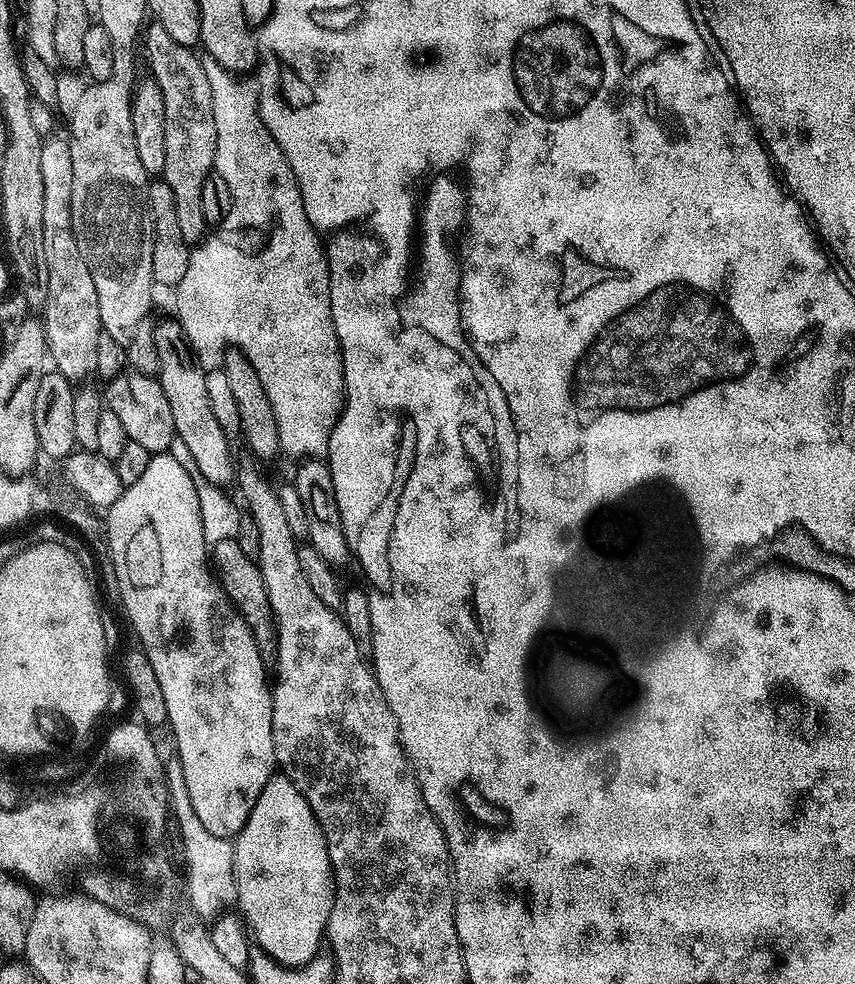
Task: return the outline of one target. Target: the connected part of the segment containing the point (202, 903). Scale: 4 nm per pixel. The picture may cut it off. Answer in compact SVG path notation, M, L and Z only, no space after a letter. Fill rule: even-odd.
M176 776L176 780L172 780L172 786L166 792L176 792L176 806L170 810L171 815L174 816L180 812L179 820L175 821L175 827L184 824L183 832L178 834L178 841L184 847L184 864L188 867L188 898L186 894L187 903L190 905L191 911L199 916L205 922L212 922L217 919L225 911L224 904L232 904L236 899L236 881L232 879L232 850L234 847L231 839L219 836L217 840L212 840L214 834L210 834L210 830L206 830L206 826L200 828L200 824L196 824L196 817L194 814L194 806L188 808L190 803L190 794L184 796L186 791L186 784L180 784L180 776Z

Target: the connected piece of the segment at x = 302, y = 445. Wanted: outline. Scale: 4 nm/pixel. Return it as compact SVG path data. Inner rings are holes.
M205 55L202 59L202 70L206 70L206 82L210 82L210 102L214 106L214 130L216 131L216 163L215 175L220 176L230 186L230 214L215 229L216 232L207 237L202 243L191 249L192 257L190 266L186 266L186 275L182 282L178 282L174 289L176 295L175 319L179 320L188 336L188 342L200 365L208 370L213 367L212 356L223 357L226 345L241 348L250 358L254 370L258 370L258 378L266 389L266 398L270 398L270 406L274 406L274 422L278 422L278 438L280 439L280 452L288 456L300 456L299 458L324 458L328 454L328 443L334 426L340 420L340 414L344 411L344 363L340 353L338 334L334 330L334 318L330 314L330 270L328 269L328 253L326 245L317 232L316 227L306 218L306 206L302 206L302 194L298 190L298 182L294 178L294 170L290 170L290 162L282 154L278 142L266 130L266 126L260 117L260 102L255 87L243 84L239 75L227 72L214 58Z

